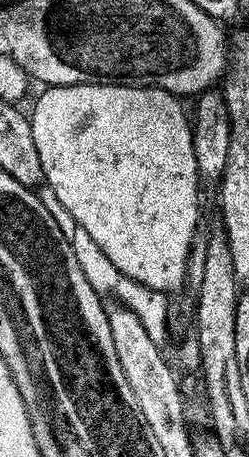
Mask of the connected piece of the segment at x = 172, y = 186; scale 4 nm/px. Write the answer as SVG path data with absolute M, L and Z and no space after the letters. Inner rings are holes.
M51 86L43 89L34 114L29 115L32 140L36 140L36 152L40 152L40 164L44 168L44 182L54 193L54 198L74 217L73 225L92 236L101 251L125 276L146 285L148 289L171 292L187 285L186 265L189 262L190 246L198 225L198 185L196 152L193 151L192 122L175 95L154 86Z

